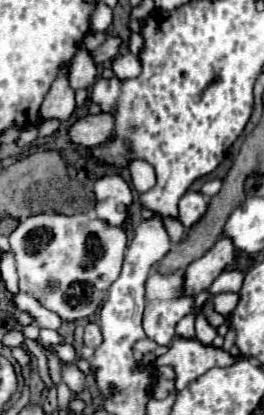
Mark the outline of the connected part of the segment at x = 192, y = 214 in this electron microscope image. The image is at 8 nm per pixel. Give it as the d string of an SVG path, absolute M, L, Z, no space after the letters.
M188 190L180 202L178 202L179 220L186 228L194 225L200 218L202 218L202 210L206 210L206 200L200 192Z

